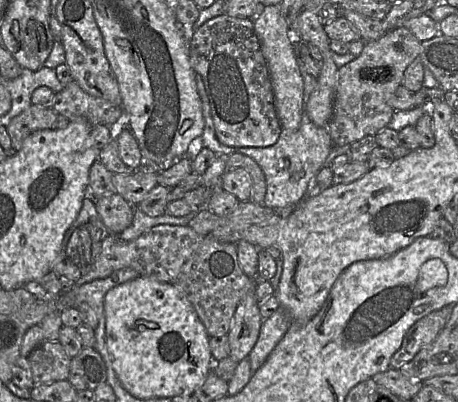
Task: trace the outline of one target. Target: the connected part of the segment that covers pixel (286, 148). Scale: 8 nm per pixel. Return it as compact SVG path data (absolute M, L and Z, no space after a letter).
M197 73L195 74L195 79L204 117L201 146L212 150L224 158L233 153L241 153L251 157L260 166L265 175L266 195L263 202L265 206L280 211L285 208L294 208L297 203L303 201L310 194L315 177L324 166L333 147L327 127L316 126L310 120L306 110L309 99L304 99L299 128L294 131L282 129L279 139L274 145L270 147L229 147L221 144L217 139L204 83L201 76Z

